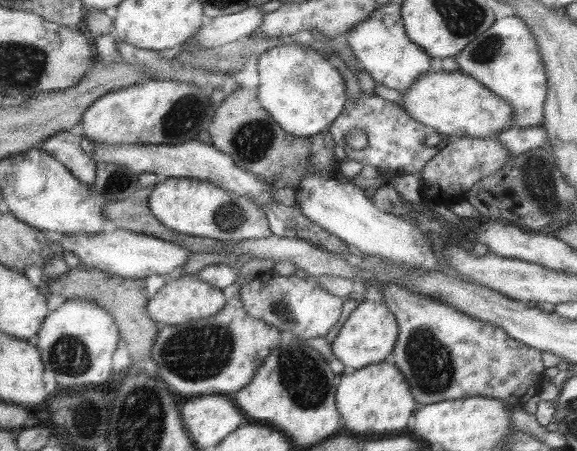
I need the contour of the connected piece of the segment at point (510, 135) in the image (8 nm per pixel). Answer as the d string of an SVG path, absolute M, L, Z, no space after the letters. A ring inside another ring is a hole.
M539 125L529 128L509 127L497 132L496 137L513 157L530 149L541 148L547 141L546 129Z

